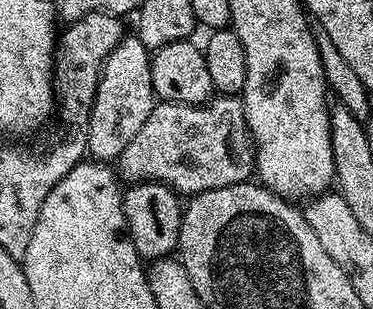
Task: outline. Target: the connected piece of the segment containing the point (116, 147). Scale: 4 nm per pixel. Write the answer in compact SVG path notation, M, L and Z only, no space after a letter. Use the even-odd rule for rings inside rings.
M126 35L110 51L106 63L100 72L98 79L98 91L94 95L94 107L90 111L88 120L88 148L87 156L93 161L103 161L105 163L115 162L126 151L126 143L138 135L138 131L146 124L146 118L150 116L150 111L158 104L155 91L152 90L152 80L150 79L150 67L152 58L150 51L142 43L142 39L135 35Z

